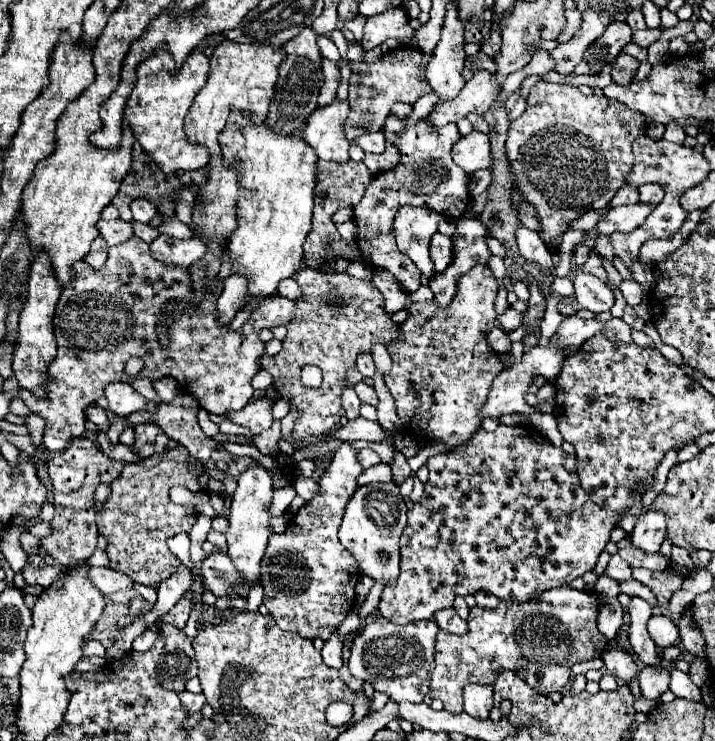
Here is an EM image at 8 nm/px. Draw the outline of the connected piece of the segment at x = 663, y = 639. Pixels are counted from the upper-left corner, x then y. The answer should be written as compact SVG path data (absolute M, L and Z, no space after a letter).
M653 615L649 619L649 633L651 633L651 639L655 641L655 645L663 647L663 649L673 645L679 637L675 623L667 615Z

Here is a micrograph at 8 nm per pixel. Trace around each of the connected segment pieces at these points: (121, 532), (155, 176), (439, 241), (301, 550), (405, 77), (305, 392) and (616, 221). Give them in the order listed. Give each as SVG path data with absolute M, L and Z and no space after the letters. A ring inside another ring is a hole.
M183 445L169 449L161 455L151 455L141 463L125 465L123 473L109 483L111 493L107 497L105 509L97 515L99 533L107 539L109 567L129 575L135 583L149 587L159 587L163 579L169 579L177 567L179 559L167 549L167 539L177 533L189 533L191 525L197 521L197 511L187 505L175 505L169 499L169 489L173 485L183 485L191 491L205 491L209 479L225 479L225 473L215 469L215 461L223 459L225 451L215 451L209 461L199 461L189 455Z
M135 141L133 147L131 147L131 153L133 153L133 161L131 161L131 169L129 173L125 175L121 187L119 187L119 193L113 197L113 205L119 209L121 213L121 219L123 221L129 221L129 205L133 199L149 199L161 215L165 217L173 217L175 215L175 209L173 209L173 193L183 187L183 185L195 185L195 187L201 187L205 181L207 181L207 167L205 169L197 169L197 171L179 171L175 175L161 175L161 169L155 167L155 163L151 163L149 155L141 149L141 145Z
M435 233L431 239L431 259L435 263L435 271L443 273L453 261L453 239L441 233Z
M343 443L319 479L319 493L297 511L285 533L269 537L269 547L261 559L259 581L265 593L263 605L281 629L295 631L309 641L327 641L355 601L355 585L361 573L353 555L341 545L337 533L345 505L357 489L357 477L361 473L363 467L357 463L357 451Z
M395 47L381 55L375 63L353 63L351 79L349 79L349 105L351 111L345 121L345 135L349 141L367 133L367 131L381 131L385 125L385 117L393 103L409 103L413 105L421 95L429 93L431 87L421 73L431 59L431 53L423 53L421 49L413 47Z
M301 267L295 273L295 281L301 287L301 297L295 301L297 309L293 313L293 319L285 325L287 327L287 335L283 339L283 349L279 355L275 357L261 357L261 367L265 371L269 371L273 375L273 385L279 389L281 397L291 397L293 399L293 407L301 411L299 421L293 427L291 439L293 441L303 441L303 443L315 443L325 439L333 429L339 427L339 419L345 415L343 407L341 407L341 391L345 389L345 373L349 369L355 367L355 359L361 353L369 353L373 343L383 343L389 345L391 341L395 341L399 337L399 325L395 325L391 321L391 315L385 313L383 309L383 295L377 291L377 287L373 287L371 281L363 281L363 279L355 279L347 273L333 273L333 275L321 275L321 271L317 269L309 269L309 267ZM329 283L333 283L333 287L337 287L337 291L341 291L341 299L345 299L345 307L341 307L341 311L333 311L329 307L329 303L325 303L325 295L329 295ZM303 365L317 365L323 373L323 383L317 389L307 389L301 383L301 369Z
M635 203L635 205L625 205L625 207L609 207L605 211L605 215L597 221L597 231L611 235L615 231L621 233L629 233L635 231L635 227L639 227L645 217L651 213L651 205L645 203Z

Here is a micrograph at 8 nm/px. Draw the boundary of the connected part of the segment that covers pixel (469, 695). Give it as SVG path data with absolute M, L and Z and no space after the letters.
M467 685L463 691L465 713L475 719L487 719L493 707L493 689L491 685Z

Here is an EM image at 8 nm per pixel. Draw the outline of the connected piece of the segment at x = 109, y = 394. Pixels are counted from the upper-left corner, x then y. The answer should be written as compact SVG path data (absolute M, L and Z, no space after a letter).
M109 383L105 387L105 397L109 401L109 411L115 415L129 415L141 411L147 401L129 383Z

